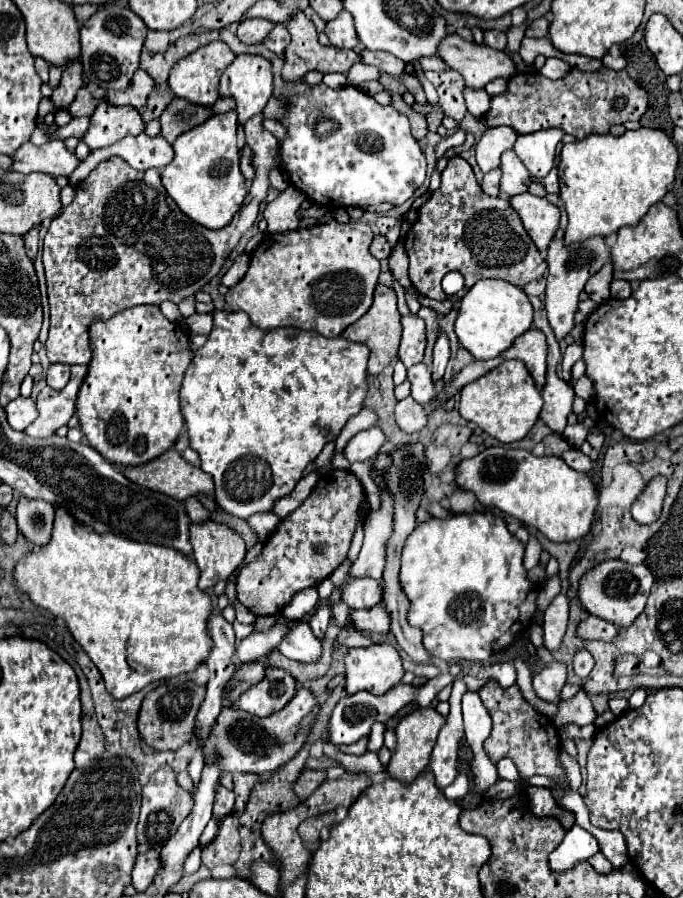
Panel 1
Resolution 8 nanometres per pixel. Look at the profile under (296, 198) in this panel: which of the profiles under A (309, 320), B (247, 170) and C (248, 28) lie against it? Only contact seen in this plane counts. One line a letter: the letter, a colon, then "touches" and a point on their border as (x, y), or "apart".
A: touches (283, 232)
B: apart
C: apart

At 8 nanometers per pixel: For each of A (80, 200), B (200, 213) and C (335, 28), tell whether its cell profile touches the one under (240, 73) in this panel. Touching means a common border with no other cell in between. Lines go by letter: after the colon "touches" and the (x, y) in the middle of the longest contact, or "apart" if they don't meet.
A: touches (251, 117)
B: touches (237, 116)
C: apart

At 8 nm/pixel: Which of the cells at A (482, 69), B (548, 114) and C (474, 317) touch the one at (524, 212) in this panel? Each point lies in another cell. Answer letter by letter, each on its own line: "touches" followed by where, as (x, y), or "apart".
A: apart
B: apart
C: apart

